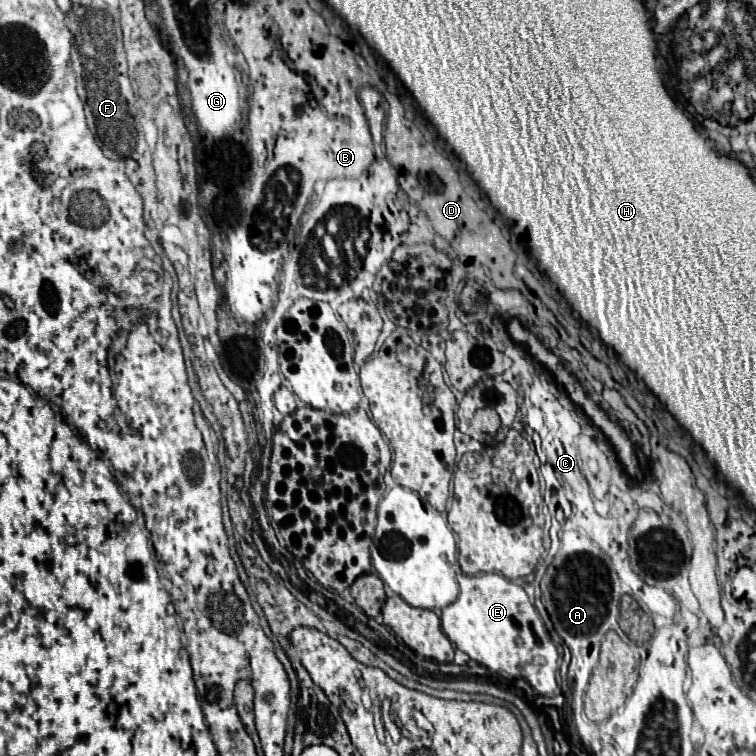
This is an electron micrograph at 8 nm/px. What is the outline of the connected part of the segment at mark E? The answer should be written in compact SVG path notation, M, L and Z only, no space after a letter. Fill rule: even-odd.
M459 574L459 596L443 610L433 610L443 626L443 632L455 648L493 672L507 672L515 678L525 678L537 694L559 694L557 684L557 644L551 640L537 608L525 590L503 574Z

